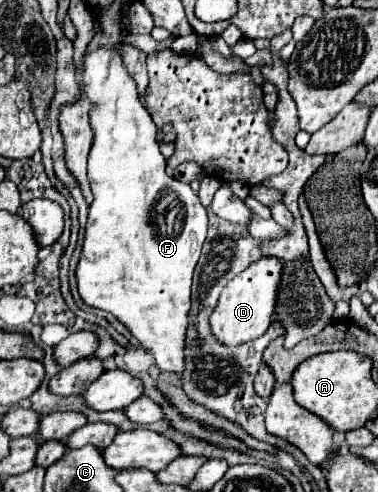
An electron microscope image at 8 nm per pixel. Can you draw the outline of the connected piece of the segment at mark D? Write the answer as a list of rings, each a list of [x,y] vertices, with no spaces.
[[[262,257],[246,271],[236,275],[220,293],[218,305],[210,317],[212,333],[218,341],[224,341],[224,345],[240,345],[244,341],[260,337],[272,323],[272,315],[278,301],[280,281],[284,273],[284,261],[276,257]]]

